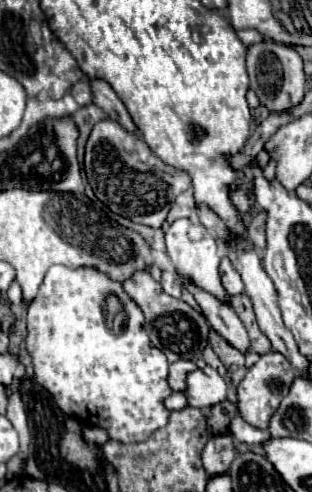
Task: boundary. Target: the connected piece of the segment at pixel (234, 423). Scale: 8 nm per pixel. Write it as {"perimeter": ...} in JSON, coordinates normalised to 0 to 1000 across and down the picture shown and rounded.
{"perimeter":[[[753,843],[753,848],[740,852],[740,880],[753,884],[753,892],[760,892],[760,896],[792,900],[792,904],[811,904],[811,900],[824,900],[824,904],[830,904],[843,892],[856,892],[856,888],[862,888],[862,880],[856,880],[856,876],[830,876],[830,872],[817,872],[817,868],[792,864],[766,843]]]}

